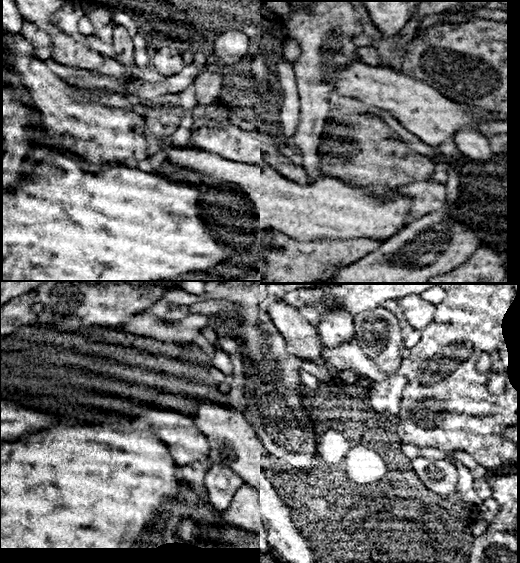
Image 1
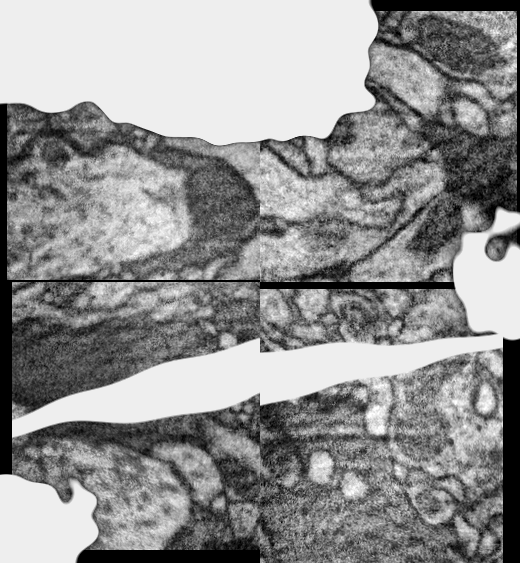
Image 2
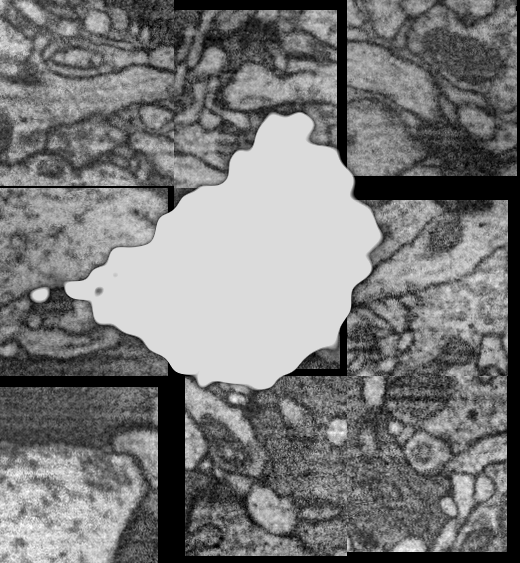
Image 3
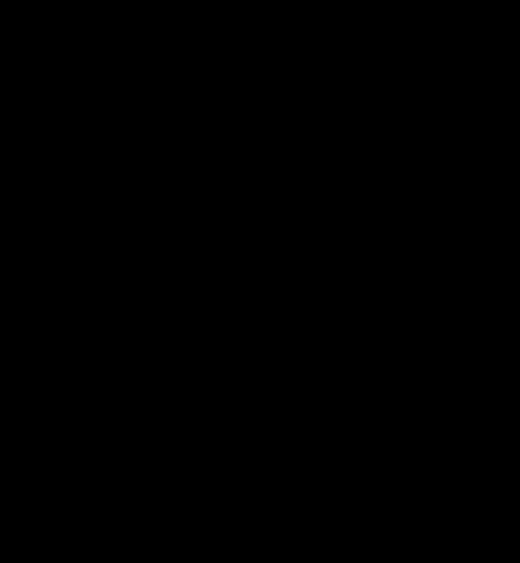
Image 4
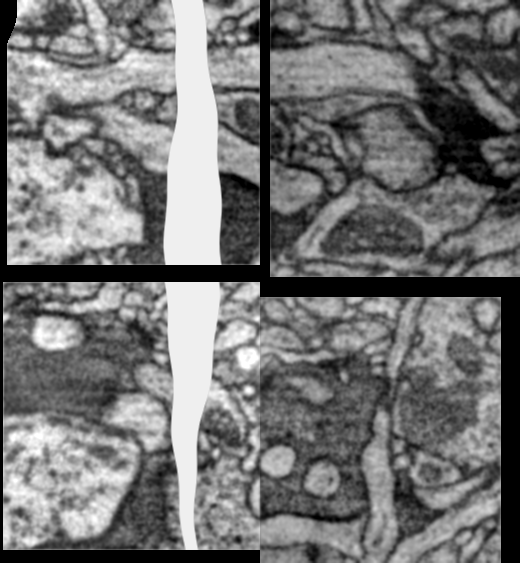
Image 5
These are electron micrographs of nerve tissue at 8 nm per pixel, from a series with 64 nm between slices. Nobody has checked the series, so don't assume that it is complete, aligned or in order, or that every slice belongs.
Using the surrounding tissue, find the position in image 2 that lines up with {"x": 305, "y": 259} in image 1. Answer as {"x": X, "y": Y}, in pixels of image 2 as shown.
{"x": 311, "y": 251}

